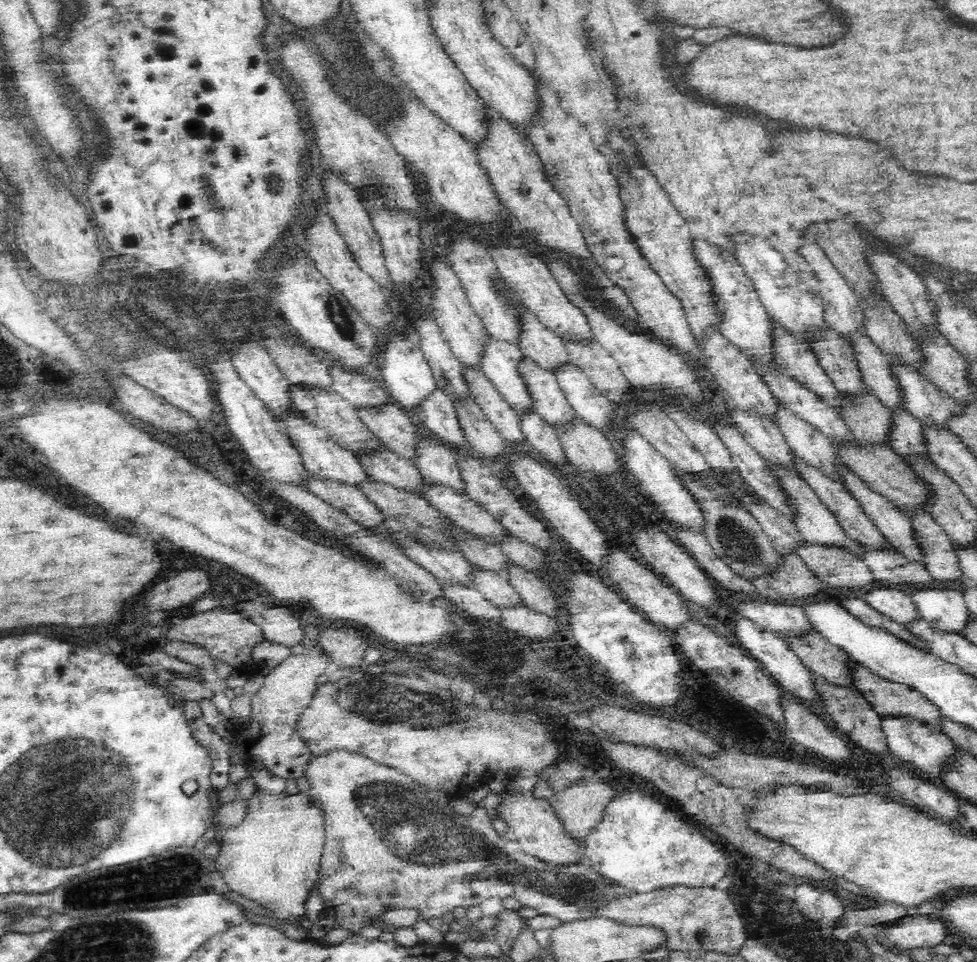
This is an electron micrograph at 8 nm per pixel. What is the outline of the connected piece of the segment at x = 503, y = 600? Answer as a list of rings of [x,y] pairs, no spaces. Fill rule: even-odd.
[[[475,569],[475,583],[484,598],[500,610],[510,609],[510,611],[515,611],[516,609],[527,608],[518,591],[504,577]]]

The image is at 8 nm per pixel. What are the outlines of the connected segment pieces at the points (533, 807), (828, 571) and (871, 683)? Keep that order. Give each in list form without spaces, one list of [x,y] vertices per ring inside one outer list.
[[[507,790],[502,791],[502,798],[496,806],[496,818],[504,820],[508,828],[507,837],[517,842],[526,855],[537,857],[552,865],[577,864],[583,858],[583,848],[575,844],[566,832],[562,831],[556,813],[551,809],[545,798],[536,798],[534,795],[514,795]]]
[[[806,545],[798,548],[797,554],[803,558],[808,569],[830,588],[869,594],[876,587],[880,587],[865,561],[854,559],[854,555],[846,551]]]
[[[862,667],[857,672],[857,690],[871,704],[873,709],[883,718],[892,719],[914,719],[920,725],[936,731],[936,733],[944,733],[943,720],[946,719],[941,710],[932,704],[922,692],[914,690],[905,684],[890,682],[890,680],[874,674],[868,667]]]

